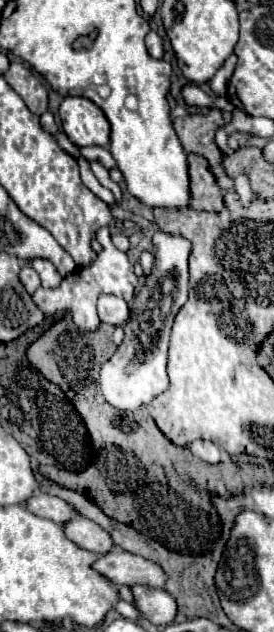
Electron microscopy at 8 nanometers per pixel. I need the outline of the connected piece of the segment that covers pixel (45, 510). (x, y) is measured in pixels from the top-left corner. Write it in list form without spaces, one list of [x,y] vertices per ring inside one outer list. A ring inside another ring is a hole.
[[[37,490],[27,502],[25,502],[27,510],[41,516],[41,518],[49,518],[53,520],[55,524],[67,524],[75,512],[73,512],[73,506],[71,504],[65,504],[65,500],[57,498],[57,496],[49,496],[49,494],[43,494],[41,490]]]

